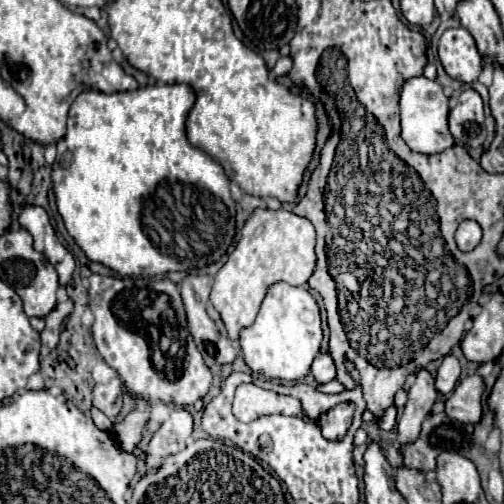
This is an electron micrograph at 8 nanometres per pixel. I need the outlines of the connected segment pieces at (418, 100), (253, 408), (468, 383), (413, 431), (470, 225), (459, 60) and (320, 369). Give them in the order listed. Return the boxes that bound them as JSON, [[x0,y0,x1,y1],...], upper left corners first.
[[400,75,454,155],[234,383,302,423],[444,373,484,423],[396,369,436,447],[456,221,482,251],[438,27,482,83],[312,343,336,383]]

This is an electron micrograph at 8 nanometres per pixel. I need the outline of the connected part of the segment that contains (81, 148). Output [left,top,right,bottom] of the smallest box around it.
[52,85,236,277]

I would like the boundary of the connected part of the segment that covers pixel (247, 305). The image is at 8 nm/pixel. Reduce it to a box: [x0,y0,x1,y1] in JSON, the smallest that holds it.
[210,209,316,341]

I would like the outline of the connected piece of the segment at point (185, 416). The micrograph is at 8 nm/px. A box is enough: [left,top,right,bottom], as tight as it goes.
[146,407,192,473]

